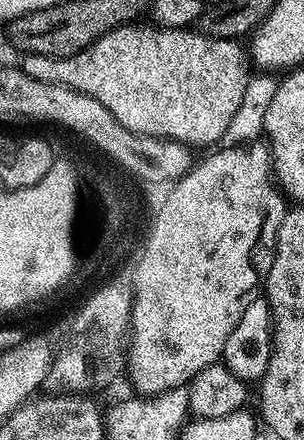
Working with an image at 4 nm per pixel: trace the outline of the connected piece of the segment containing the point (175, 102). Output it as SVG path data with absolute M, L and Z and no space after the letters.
M129 25L107 31L101 39L94 41L94 45L82 49L82 53L74 53L74 57L59 59L24 55L18 66L30 77L34 77L34 81L46 81L50 85L61 83L94 97L94 101L102 101L102 105L106 105L106 109L114 113L114 117L123 127L139 135L172 139L192 149L208 146L211 148L219 144L222 133L226 133L238 105L242 102L242 92L246 90L250 78L250 63L246 58L245 48L243 51L237 40L215 39L200 34L196 29L140 26Z

